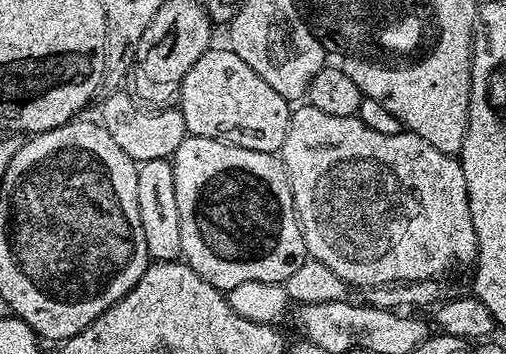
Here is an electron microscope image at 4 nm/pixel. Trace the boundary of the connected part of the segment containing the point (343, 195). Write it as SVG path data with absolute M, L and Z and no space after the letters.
M307 105L297 106L295 110L288 116L288 128L286 129L286 141L280 146L279 156L284 161L284 168L288 174L288 184L292 190L292 204L296 210L296 221L300 224L300 232L304 238L305 252L311 258L322 261L322 265L327 265L329 269L334 269L334 273L338 273L338 277L342 277L344 282L351 285L353 288L361 287L361 289L367 289L369 287L383 287L386 283L420 283L425 281L424 279L432 279L435 275L440 275L447 269L451 263L468 263L471 264L475 260L478 250L478 236L474 229L474 221L470 217L470 201L468 200L468 194L466 193L466 177L462 173L460 168L459 158L453 157L447 151L439 151L434 149L433 145L428 144L417 135L409 133L407 130L401 129L396 135L387 135L386 133L378 133L375 129L370 129L370 125L366 125L357 116L351 115L350 117L334 117L331 113L322 113L322 109L314 109Z

